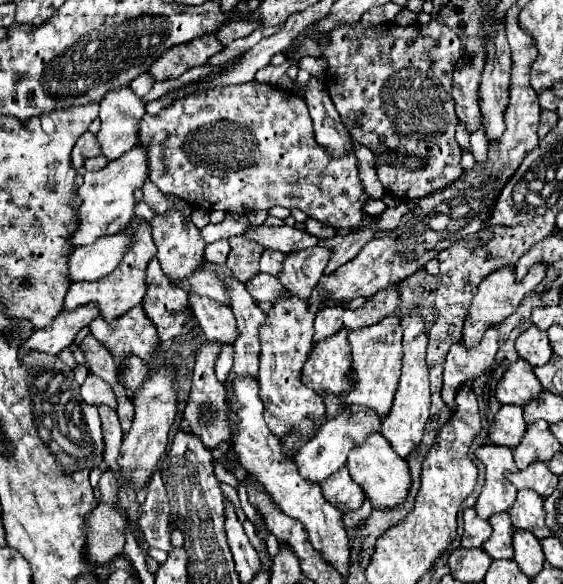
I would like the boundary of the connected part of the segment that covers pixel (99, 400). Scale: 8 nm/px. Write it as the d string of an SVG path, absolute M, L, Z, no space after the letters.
M89 376L85 380L85 384L81 386L81 398L87 402L87 404L93 404L93 406L109 406L113 410L117 410L117 400L115 400L115 394L111 390L111 386L101 380L101 378L93 378Z

